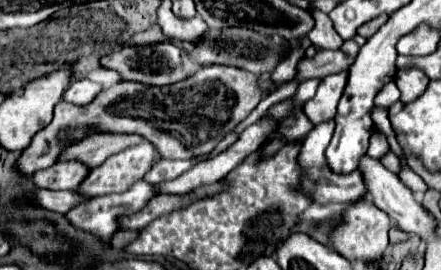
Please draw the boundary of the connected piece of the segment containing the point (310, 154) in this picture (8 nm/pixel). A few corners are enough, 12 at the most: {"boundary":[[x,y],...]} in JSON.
{"boundary":[[334,121],[302,143],[302,189],[316,203],[354,203],[368,189],[362,171],[330,175],[324,149]]}

